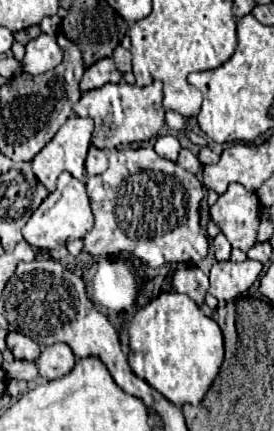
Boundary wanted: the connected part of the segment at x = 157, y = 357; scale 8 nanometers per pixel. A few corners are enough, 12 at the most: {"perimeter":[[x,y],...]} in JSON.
{"perimeter":[[161,292],[129,326],[131,370],[175,406],[199,404],[221,328]]}

